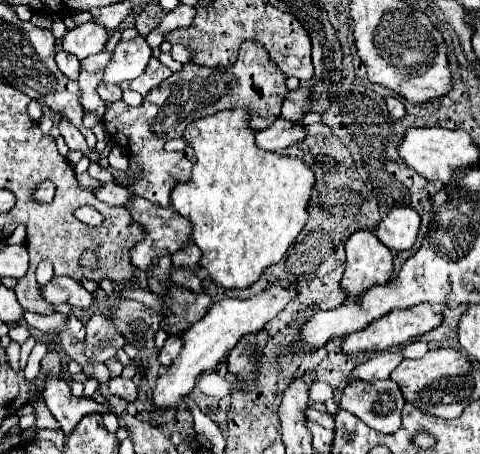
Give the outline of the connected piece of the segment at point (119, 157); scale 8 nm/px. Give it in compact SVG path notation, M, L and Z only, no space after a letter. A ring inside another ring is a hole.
M112 148L110 150L108 162L110 162L112 168L118 168L118 170L126 170L128 168L128 156L120 148Z

